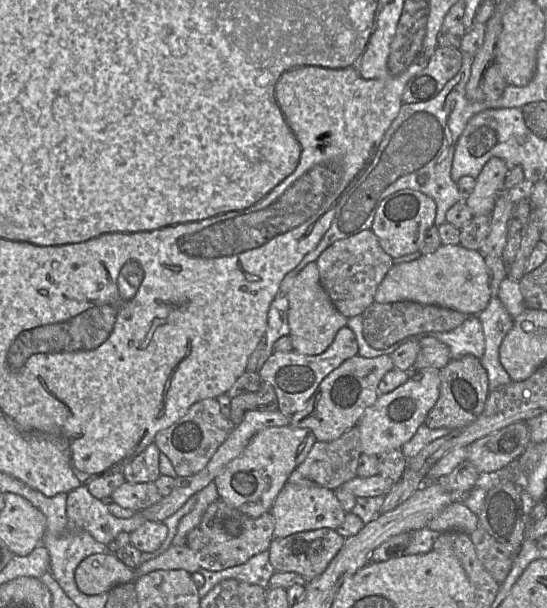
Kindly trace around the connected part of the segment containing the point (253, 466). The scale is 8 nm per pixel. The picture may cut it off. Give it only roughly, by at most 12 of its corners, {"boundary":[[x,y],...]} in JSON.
{"boundary":[[309,428],[258,432],[214,479],[219,499],[270,512],[315,442]]}

